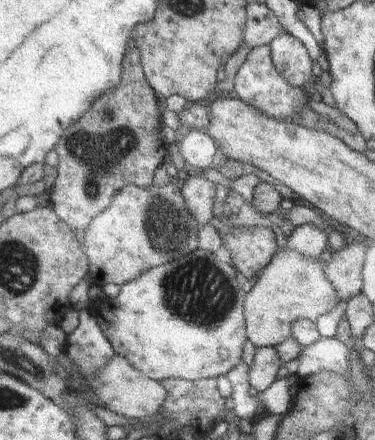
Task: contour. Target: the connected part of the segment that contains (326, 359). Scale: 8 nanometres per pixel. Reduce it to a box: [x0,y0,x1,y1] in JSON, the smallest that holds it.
[295,336,350,380]

